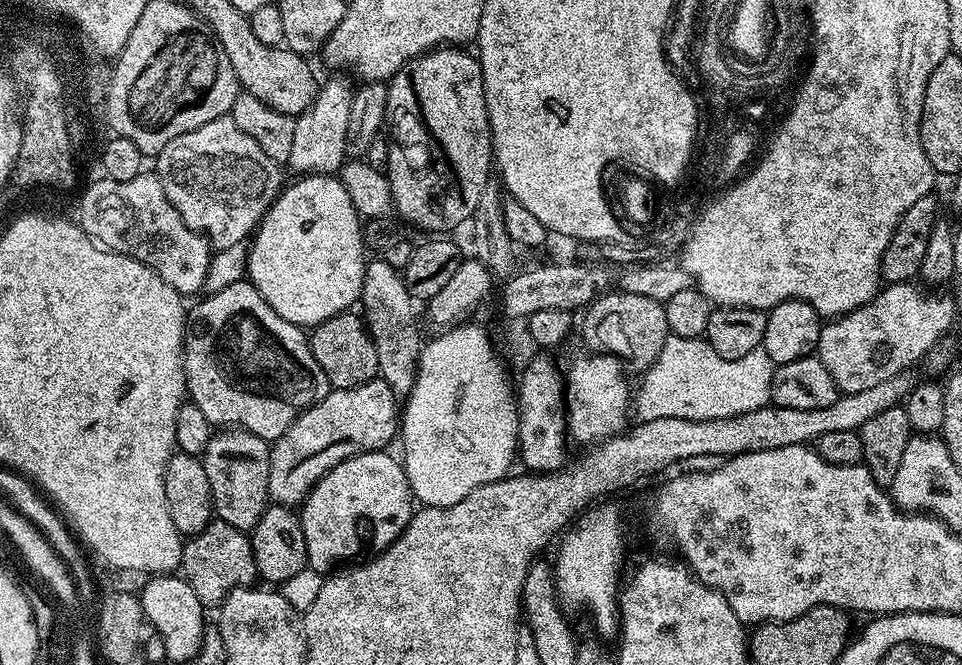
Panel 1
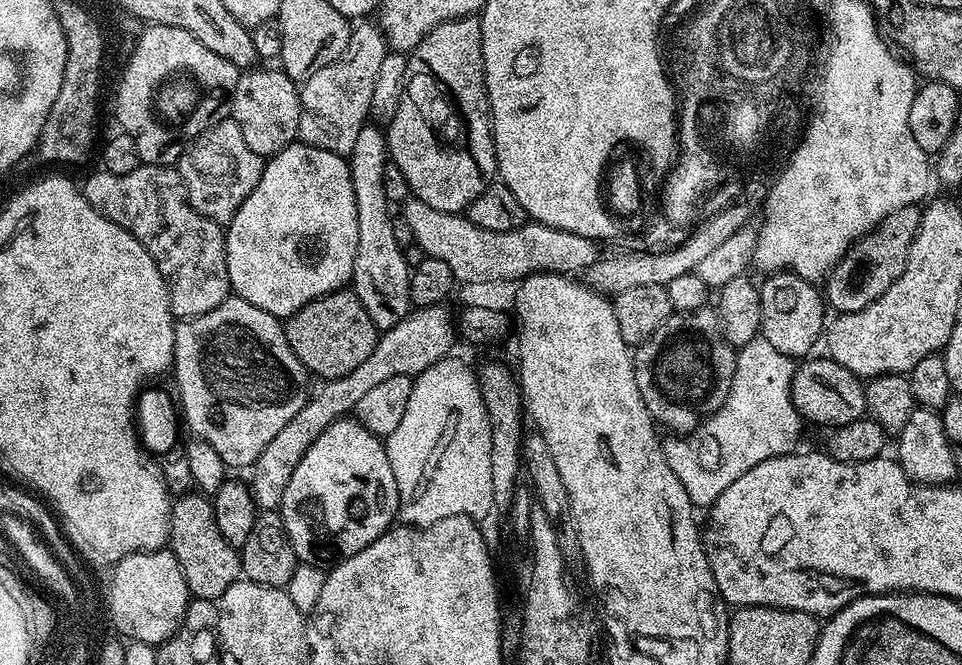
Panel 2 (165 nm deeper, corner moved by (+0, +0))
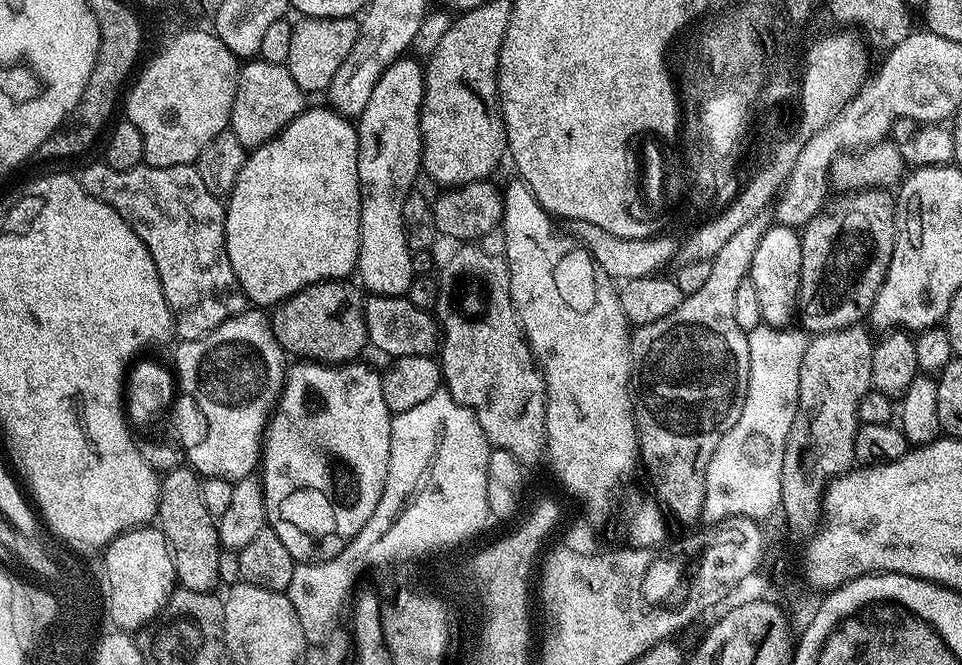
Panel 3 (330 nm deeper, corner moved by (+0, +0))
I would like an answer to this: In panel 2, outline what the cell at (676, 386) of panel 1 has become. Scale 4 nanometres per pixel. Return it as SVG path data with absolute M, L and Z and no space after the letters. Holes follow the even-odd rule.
M758 335L736 354L736 369L726 402L683 438L663 445L670 470L686 486L693 505L711 506L746 470L775 456L789 455L797 447L802 419L791 396L797 365L793 357L774 350L771 342ZM796 444L796 445L795 445Z

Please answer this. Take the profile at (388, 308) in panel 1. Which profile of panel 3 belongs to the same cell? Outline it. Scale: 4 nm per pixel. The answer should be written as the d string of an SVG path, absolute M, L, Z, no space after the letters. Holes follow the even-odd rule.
M416 58L395 60L378 78L370 102L358 118L356 141L358 142L358 182L360 183L360 249L356 259L359 283L373 296L405 295L414 275L412 270L413 249L408 248L408 236L402 206L408 195L414 191L412 184L422 172L420 151L420 106L424 97L424 70Z

